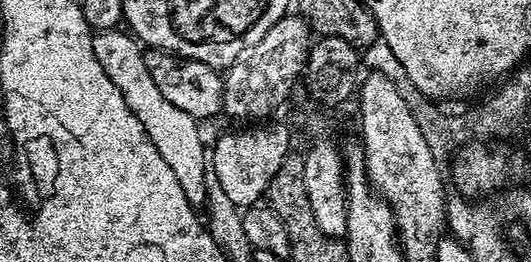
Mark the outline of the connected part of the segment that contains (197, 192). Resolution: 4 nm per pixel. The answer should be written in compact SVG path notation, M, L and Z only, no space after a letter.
M122 29L98 31L92 35L93 52L105 69L113 84L117 85L121 96L125 96L125 104L129 104L131 111L141 120L145 132L153 140L157 152L173 168L173 176L177 176L177 184L181 184L181 192L185 192L185 200L199 208L207 201L205 186L205 141L199 135L200 123L189 112L181 112L177 104L169 104L165 96L161 96L161 88L153 81L148 68L146 53L142 45L130 34Z

